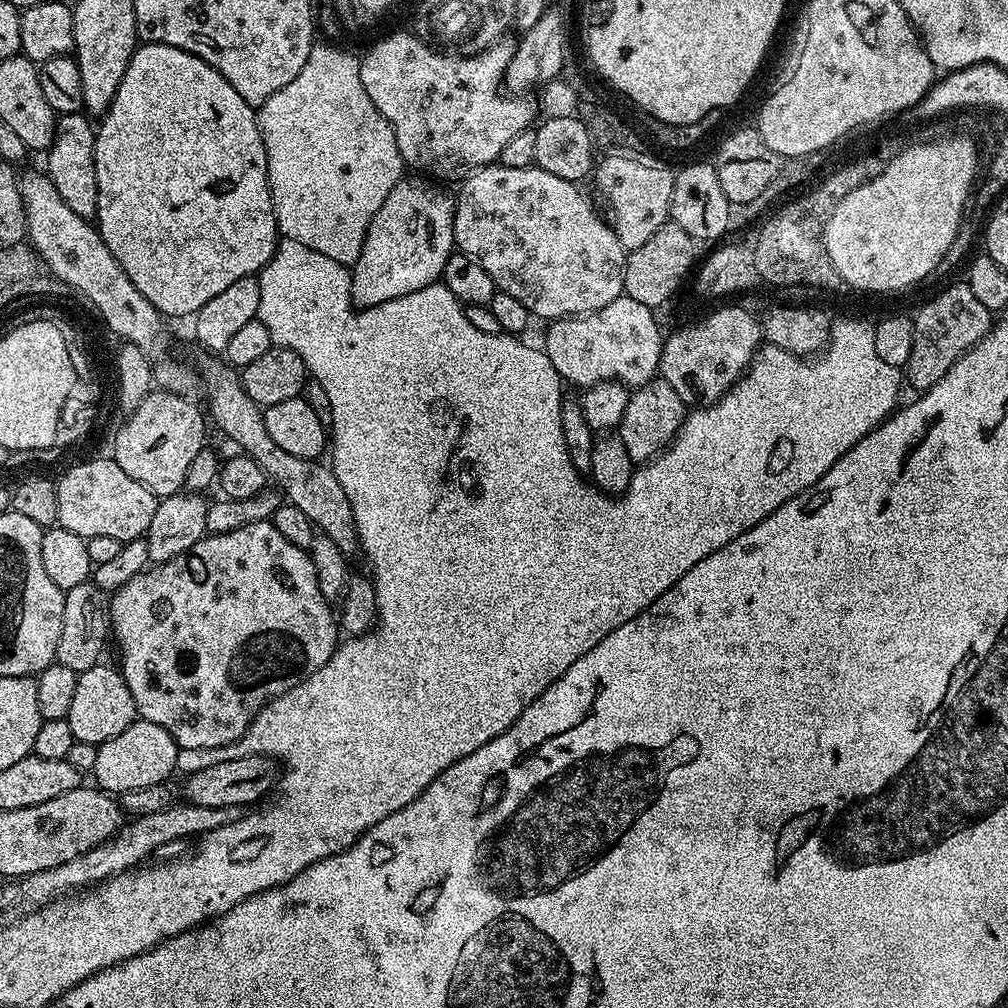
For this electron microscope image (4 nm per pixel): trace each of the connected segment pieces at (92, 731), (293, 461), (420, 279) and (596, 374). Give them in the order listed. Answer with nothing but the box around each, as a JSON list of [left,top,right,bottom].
[[68,663,138,746],[202,358,358,554],[351,178,456,309],[542,294,662,390]]

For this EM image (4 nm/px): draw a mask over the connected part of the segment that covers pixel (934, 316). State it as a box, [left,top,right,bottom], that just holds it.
[906,282,994,393]

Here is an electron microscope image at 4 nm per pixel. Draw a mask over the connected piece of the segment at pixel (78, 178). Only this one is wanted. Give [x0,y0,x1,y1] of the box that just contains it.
[46,111,98,221]

